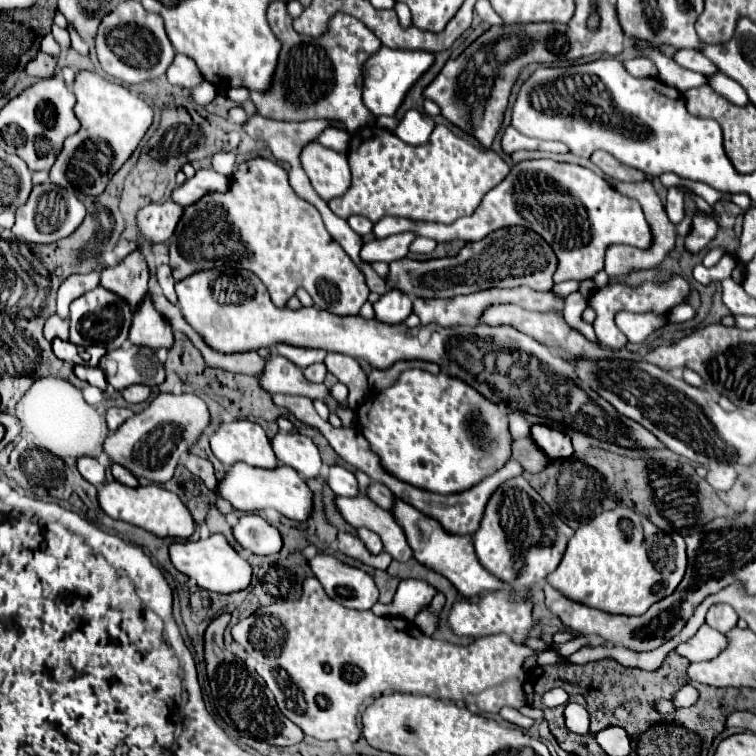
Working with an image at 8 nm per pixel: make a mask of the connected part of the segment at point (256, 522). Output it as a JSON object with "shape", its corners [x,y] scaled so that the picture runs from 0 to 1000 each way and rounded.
{"shape":[[[340,680],[316,685],[316,690],[308,696],[308,709],[324,728],[332,728],[335,733],[369,733],[374,725],[369,701]]]}

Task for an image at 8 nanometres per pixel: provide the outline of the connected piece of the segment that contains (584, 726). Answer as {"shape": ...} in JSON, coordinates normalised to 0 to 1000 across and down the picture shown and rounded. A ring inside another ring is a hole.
{"shape":[[[753,929],[746,939],[749,962],[761,971],[782,971],[779,942],[763,930]]]}

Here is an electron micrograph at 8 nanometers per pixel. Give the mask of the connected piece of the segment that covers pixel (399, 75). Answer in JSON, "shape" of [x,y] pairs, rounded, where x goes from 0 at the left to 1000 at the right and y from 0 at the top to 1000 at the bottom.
{"shape":[[[501,63],[483,87],[478,90],[480,98],[480,135],[491,146],[493,153],[520,153],[538,119],[552,108],[552,103],[573,85],[573,71],[554,69],[554,66],[517,66]]]}

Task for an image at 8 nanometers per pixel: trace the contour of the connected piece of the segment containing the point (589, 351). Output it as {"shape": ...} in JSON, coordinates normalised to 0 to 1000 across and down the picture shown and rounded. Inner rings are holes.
{"shape":[[[657,402],[657,405],[647,405],[647,410],[642,410],[642,415],[636,415],[636,426],[639,426],[639,429],[647,429],[647,431],[673,429],[673,431],[689,437],[692,442],[700,442],[700,444],[708,447],[710,452],[726,458],[729,463],[734,463],[747,479],[761,479],[761,476],[769,476],[769,474],[798,476],[798,474],[813,474],[813,471],[829,466],[829,463],[824,463],[824,466],[811,466],[811,463],[806,463],[806,460],[800,460],[800,458],[792,458],[792,455],[779,452],[771,442],[766,442],[763,437],[758,437],[758,434],[745,423],[745,418],[739,418],[739,415],[734,415],[734,413],[716,415],[716,413],[692,410],[692,407],[681,405],[681,402]]]}

